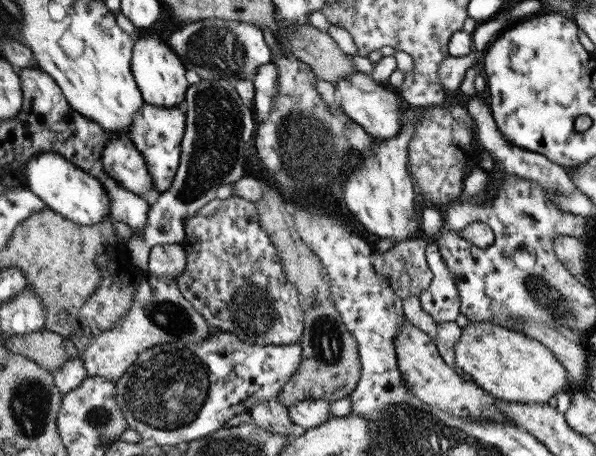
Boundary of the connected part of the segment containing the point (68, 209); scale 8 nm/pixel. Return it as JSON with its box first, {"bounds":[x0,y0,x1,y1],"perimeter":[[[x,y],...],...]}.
{"bounds":[28,152,111,225],"perimeter":[[[56,152],[44,153],[40,159],[28,163],[28,189],[37,195],[47,207],[65,219],[82,225],[95,225],[110,219],[111,196],[101,180],[79,168],[71,160]]]}

